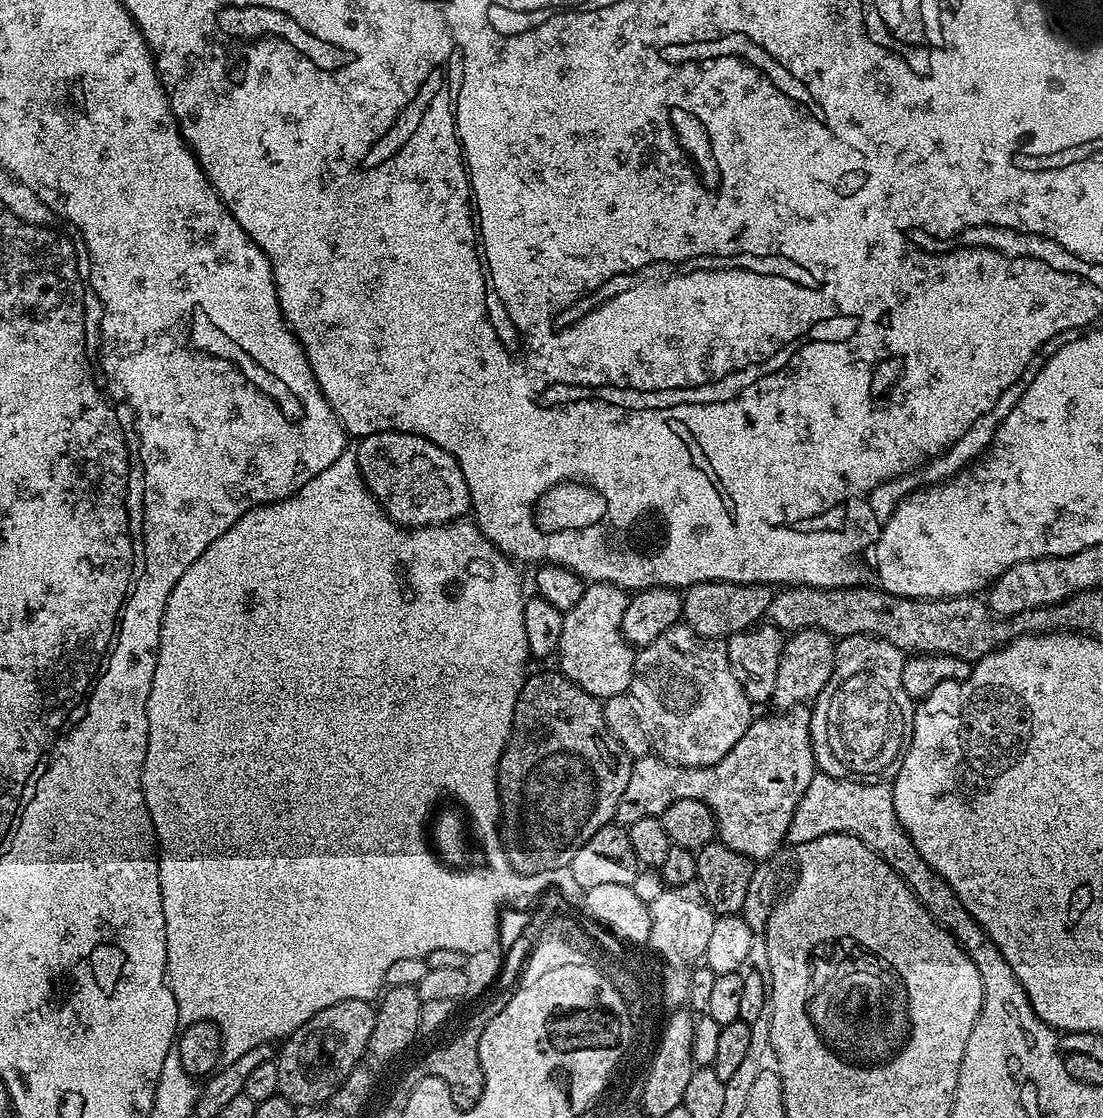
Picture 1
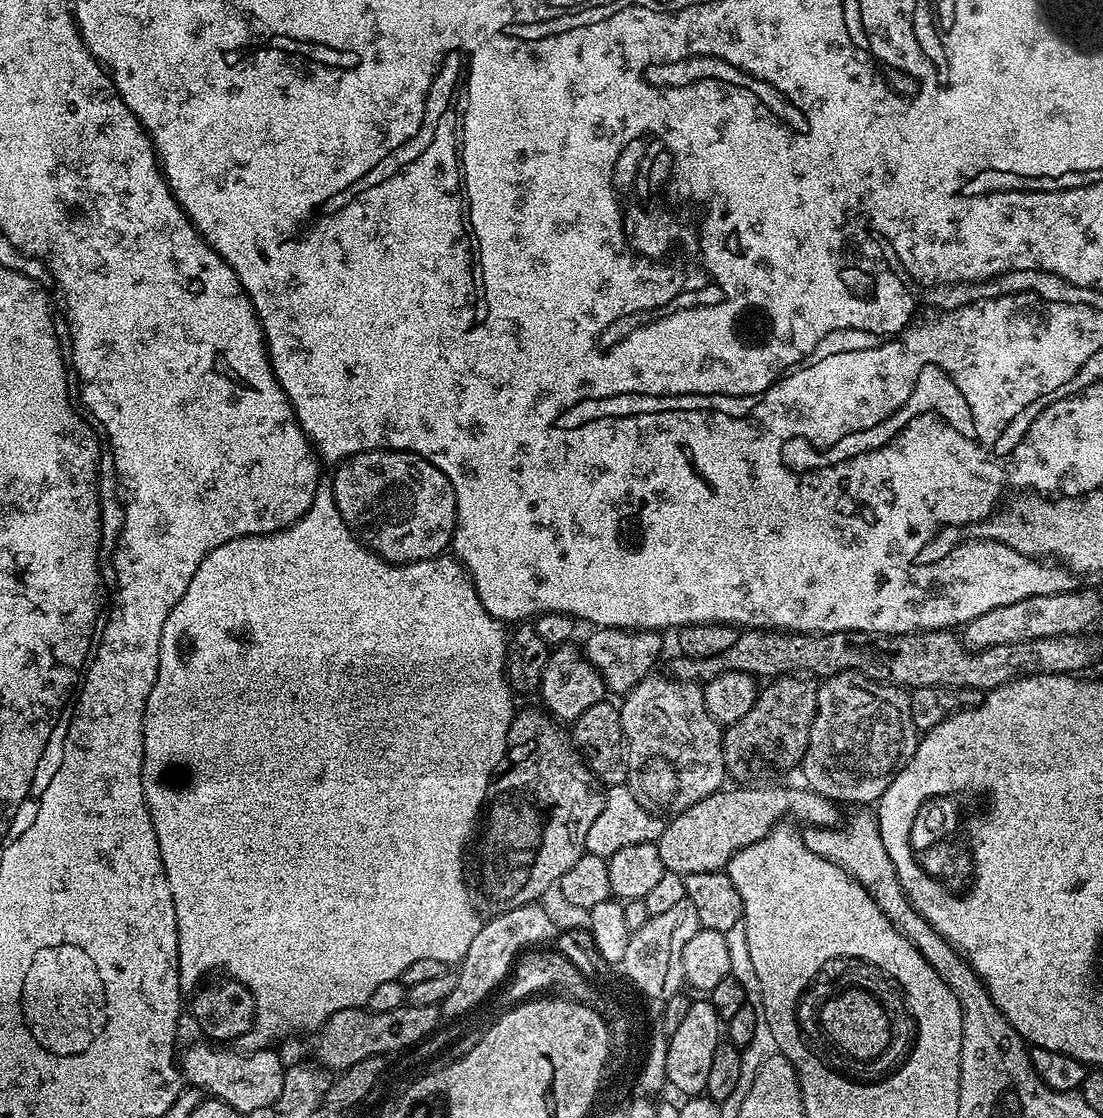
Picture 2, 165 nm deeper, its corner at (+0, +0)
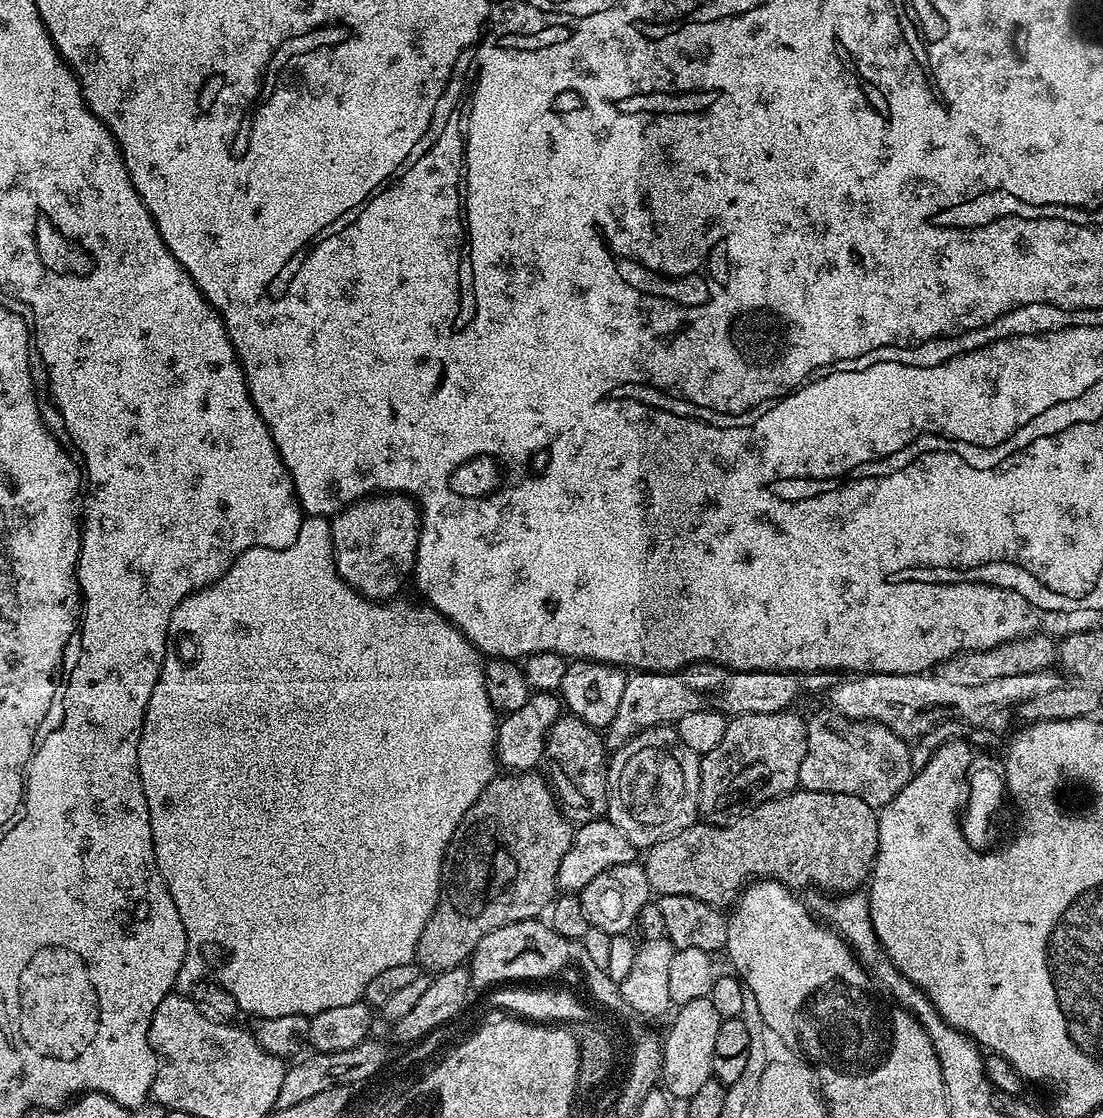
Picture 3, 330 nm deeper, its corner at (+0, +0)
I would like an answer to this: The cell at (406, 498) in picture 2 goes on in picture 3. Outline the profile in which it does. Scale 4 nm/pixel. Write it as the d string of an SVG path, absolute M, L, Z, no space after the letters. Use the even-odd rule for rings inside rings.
M402 492L373 494L363 500L343 508L331 517L332 526L332 555L336 557L336 569L340 577L349 586L362 593L367 600L387 602L397 595L396 592L404 583L409 583L416 567L416 551L420 537L420 509L415 500Z

